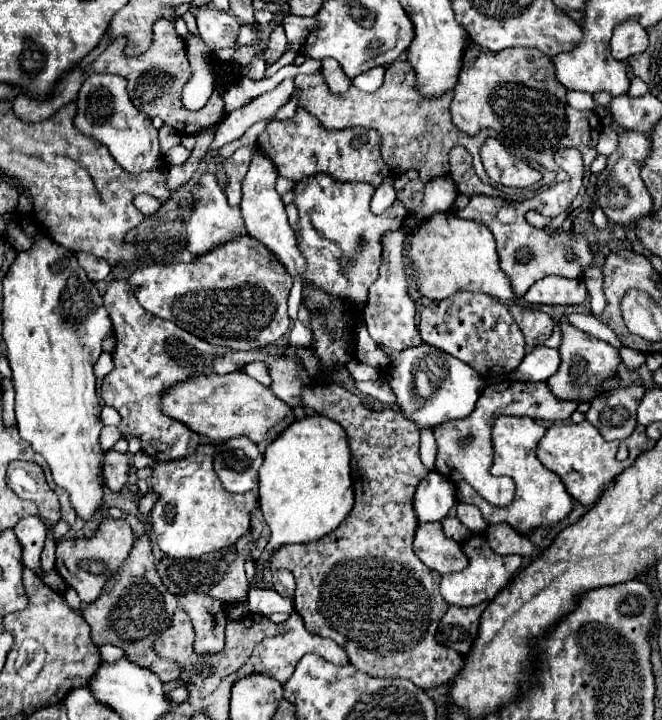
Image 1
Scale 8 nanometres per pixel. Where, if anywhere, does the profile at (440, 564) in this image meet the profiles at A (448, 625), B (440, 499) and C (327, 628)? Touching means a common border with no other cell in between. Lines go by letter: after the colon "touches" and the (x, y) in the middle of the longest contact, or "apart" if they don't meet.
A: apart
B: touches (429, 521)
C: touches (419, 557)

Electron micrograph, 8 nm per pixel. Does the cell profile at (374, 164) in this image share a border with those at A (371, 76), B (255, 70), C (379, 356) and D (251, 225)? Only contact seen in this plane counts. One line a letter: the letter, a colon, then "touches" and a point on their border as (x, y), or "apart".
A: apart
B: apart
C: touches (337, 180)
D: touches (271, 161)

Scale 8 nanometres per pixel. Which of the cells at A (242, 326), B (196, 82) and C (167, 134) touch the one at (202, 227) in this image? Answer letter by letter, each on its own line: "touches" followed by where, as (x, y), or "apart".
A: touches (221, 243)
B: apart
C: apart

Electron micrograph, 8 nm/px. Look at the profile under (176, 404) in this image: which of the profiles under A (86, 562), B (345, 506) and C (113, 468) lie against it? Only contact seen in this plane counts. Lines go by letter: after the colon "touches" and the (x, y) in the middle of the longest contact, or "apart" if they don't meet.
A: apart
B: touches (283, 432)
C: apart

